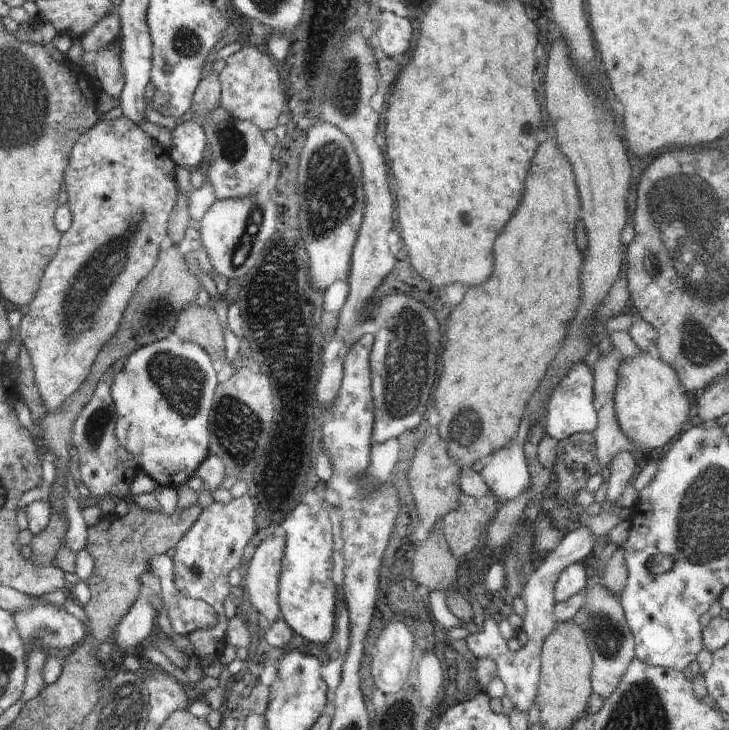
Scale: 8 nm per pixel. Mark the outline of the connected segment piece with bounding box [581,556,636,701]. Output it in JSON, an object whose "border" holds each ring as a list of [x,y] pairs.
{"border":[[[591,556],[587,561],[587,567],[590,579],[584,590],[584,594],[586,594],[584,608],[586,608],[589,618],[581,627],[588,636],[588,648],[590,648],[592,656],[591,688],[593,693],[604,701],[618,689],[622,676],[626,674],[630,662],[636,657],[635,641],[634,634],[631,634],[630,626],[624,617],[619,597],[603,586],[601,578],[596,576],[601,572],[600,560]]]}

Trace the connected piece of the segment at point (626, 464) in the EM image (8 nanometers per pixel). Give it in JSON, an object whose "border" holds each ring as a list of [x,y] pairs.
{"border":[[[620,452],[612,462],[607,463],[605,470],[608,492],[606,503],[615,504],[627,486],[631,485],[636,464],[631,452]]]}

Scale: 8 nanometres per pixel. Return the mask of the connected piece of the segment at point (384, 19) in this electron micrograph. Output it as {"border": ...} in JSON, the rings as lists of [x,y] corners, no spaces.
{"border":[[[382,12],[378,16],[378,22],[380,22],[377,31],[378,40],[380,40],[380,48],[385,56],[393,58],[410,48],[414,30],[408,18],[399,18],[392,12]]]}

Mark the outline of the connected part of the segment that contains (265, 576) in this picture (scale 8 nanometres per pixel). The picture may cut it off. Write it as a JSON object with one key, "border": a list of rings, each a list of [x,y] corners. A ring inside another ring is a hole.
{"border":[[[268,536],[266,540],[256,548],[252,560],[247,567],[243,587],[248,592],[252,608],[266,618],[268,624],[274,624],[281,619],[279,608],[279,575],[281,572],[282,558],[284,557],[285,538]]]}

